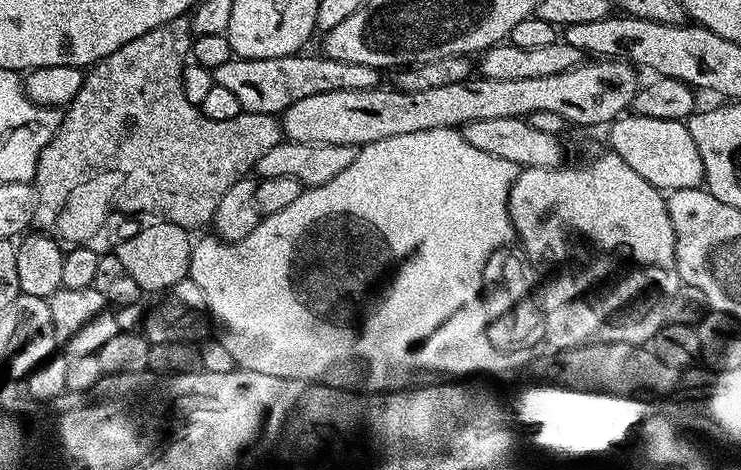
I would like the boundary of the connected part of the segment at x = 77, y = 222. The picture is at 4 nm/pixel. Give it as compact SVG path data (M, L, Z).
M187 15L174 18L146 34L142 38L134 38L134 42L126 42L114 54L102 58L98 63L91 65L87 69L84 84L78 90L77 96L67 105L64 112L64 121L61 122L60 128L50 138L48 145L42 150L36 167L36 178L34 187L36 190L37 201L41 205L49 204L52 208L60 208L52 216L52 224L56 227L55 235L61 241L67 242L72 246L80 246L88 240L104 224L104 219L111 212L116 212L119 208L125 208L128 212L157 212L161 221L177 224L189 230L195 230L203 226L211 225L214 218L214 210L218 210L218 202L226 195L226 190L234 186L234 182L245 179L255 169L258 158L266 154L274 146L278 146L282 139L282 124L279 119L270 114L254 114L253 112L240 111L238 118L230 118L227 122L214 122L214 118L206 118L198 104L189 102L186 99L186 90L182 82L182 70L185 64L189 63L190 53L194 33L192 31L192 21Z

